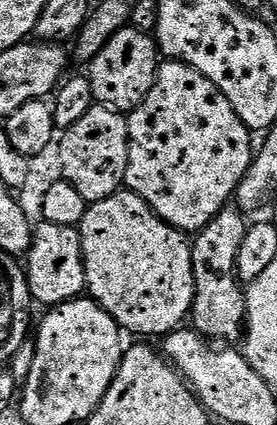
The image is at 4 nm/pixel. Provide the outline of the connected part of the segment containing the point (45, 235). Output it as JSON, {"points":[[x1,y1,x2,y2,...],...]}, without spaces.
{"points":[[41,222,33,228,33,240,25,264,29,292,44,306,64,304,86,291,85,266,81,261,81,233,76,227]]}

